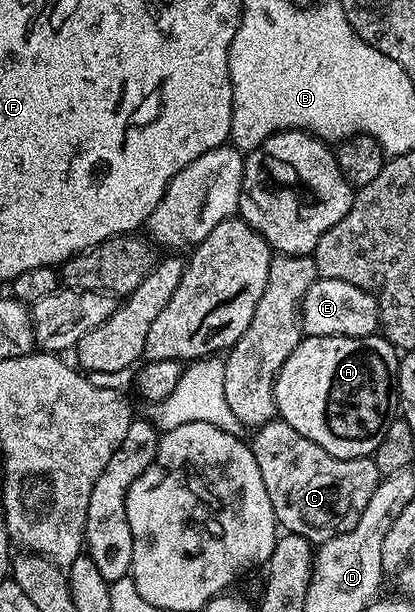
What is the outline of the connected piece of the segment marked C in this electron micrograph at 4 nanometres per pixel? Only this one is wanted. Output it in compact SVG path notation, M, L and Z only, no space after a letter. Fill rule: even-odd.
M281 418L269 420L267 424L261 425L252 439L256 466L260 466L260 474L264 478L264 486L268 490L268 498L272 498L272 510L274 519L286 532L295 532L311 542L330 540L333 536L339 536L342 532L352 530L364 514L364 506L368 506L368 498L376 490L379 482L378 467L374 465L373 459L368 456L360 458L336 458L328 454L316 442L304 438L288 422Z

